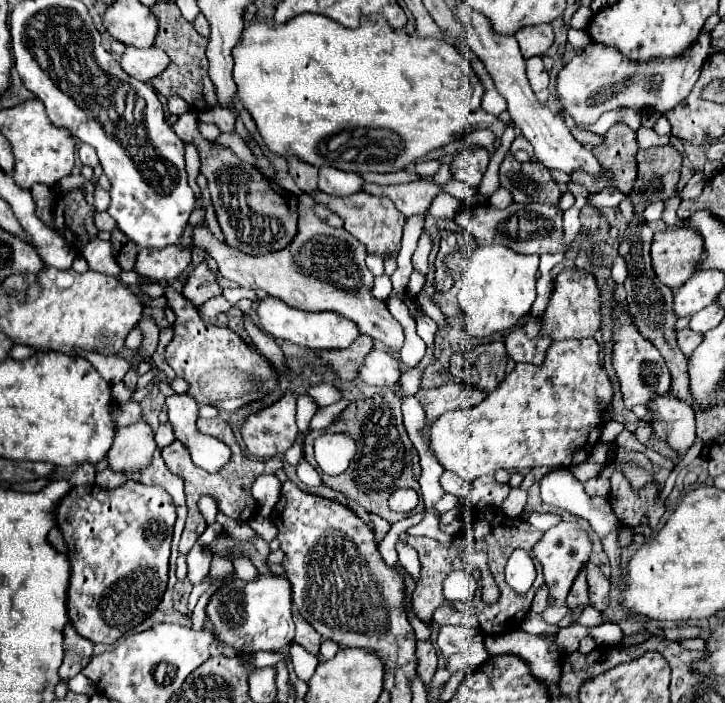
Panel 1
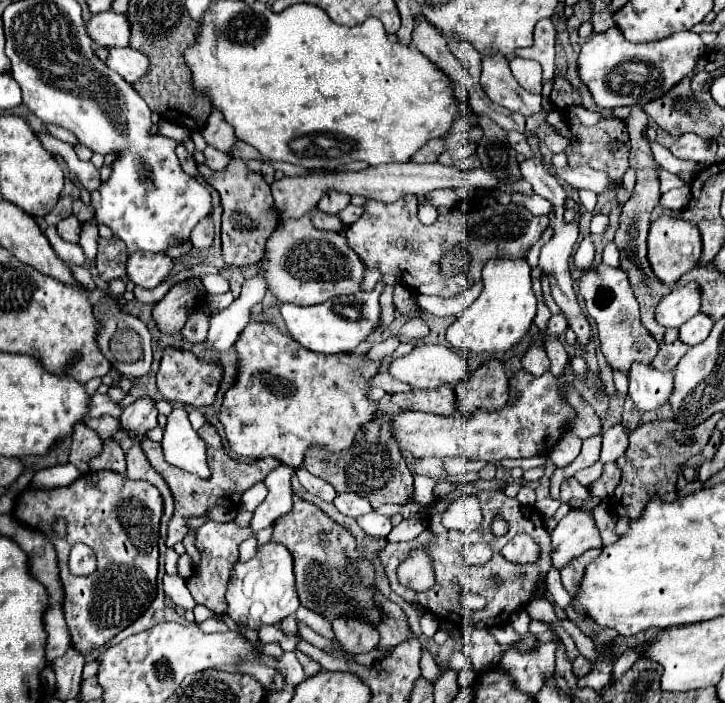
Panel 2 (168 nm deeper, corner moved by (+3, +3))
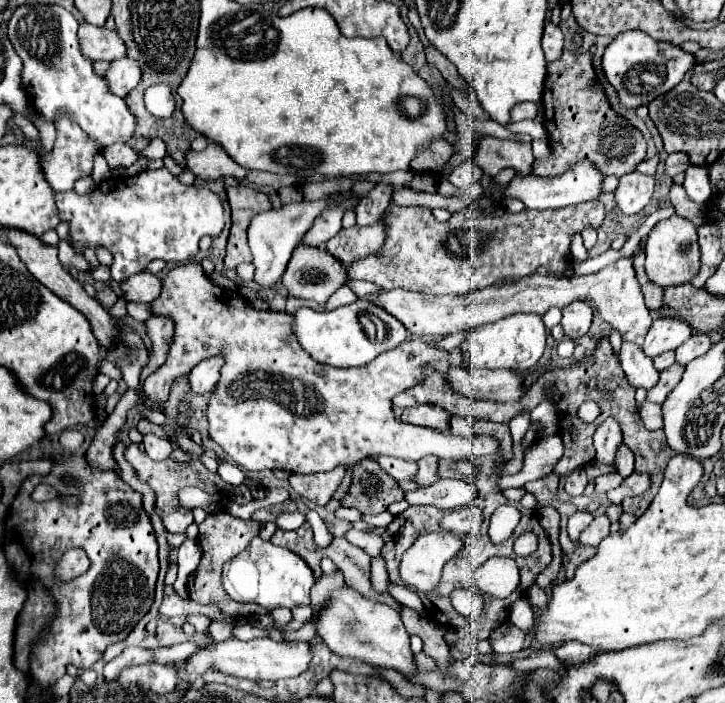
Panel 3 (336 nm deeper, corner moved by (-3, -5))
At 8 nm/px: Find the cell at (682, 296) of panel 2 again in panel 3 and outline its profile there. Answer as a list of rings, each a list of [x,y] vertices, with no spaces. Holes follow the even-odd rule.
[[[655,318],[645,342],[643,342],[643,352],[649,358],[655,358],[663,352],[675,350],[681,346],[685,340],[691,336],[691,326],[685,324],[683,320],[671,320],[671,318]]]

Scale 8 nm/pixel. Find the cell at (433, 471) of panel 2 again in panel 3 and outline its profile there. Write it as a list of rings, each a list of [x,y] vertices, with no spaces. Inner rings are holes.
[[[379,456],[377,458],[379,466],[389,472],[395,480],[411,480],[411,476],[417,472],[417,464],[415,462],[407,462],[401,458],[389,458],[389,456]]]

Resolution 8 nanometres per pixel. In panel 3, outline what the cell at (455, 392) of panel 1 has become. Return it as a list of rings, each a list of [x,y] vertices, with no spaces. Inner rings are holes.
[[[419,404],[415,408],[405,408],[401,414],[401,422],[435,428],[439,432],[449,430],[449,414],[441,406],[435,406],[435,404]]]

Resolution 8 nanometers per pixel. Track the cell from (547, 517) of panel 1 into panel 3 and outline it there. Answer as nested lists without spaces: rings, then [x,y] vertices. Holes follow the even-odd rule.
[[[575,512],[571,518],[569,518],[569,524],[567,524],[567,532],[569,532],[569,538],[577,544],[577,536],[593,522],[593,514],[591,512]]]

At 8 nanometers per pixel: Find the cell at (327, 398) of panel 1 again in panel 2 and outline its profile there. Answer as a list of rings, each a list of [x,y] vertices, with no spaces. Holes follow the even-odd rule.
[[[390,337],[387,340],[375,344],[368,353],[366,353],[366,359],[380,360],[385,356],[390,356],[401,343],[398,337]]]

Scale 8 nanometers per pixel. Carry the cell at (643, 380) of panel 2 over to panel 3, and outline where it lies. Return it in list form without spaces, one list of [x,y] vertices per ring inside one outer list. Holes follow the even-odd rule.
[[[623,342],[621,350],[619,350],[619,362],[621,362],[621,368],[623,368],[627,380],[635,388],[651,390],[657,384],[659,372],[653,368],[653,360],[645,356],[641,346]]]

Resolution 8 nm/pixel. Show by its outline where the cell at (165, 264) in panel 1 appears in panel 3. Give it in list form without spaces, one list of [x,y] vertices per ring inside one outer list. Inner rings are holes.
[[[137,272],[131,278],[121,282],[121,298],[125,302],[139,302],[139,304],[149,304],[153,302],[159,292],[161,292],[161,280],[155,274],[147,272]]]

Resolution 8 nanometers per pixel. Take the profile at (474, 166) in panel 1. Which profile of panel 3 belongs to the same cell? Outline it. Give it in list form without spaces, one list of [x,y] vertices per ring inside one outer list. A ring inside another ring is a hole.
[[[469,158],[469,160],[465,160],[465,162],[461,162],[459,166],[453,168],[453,172],[449,174],[449,182],[453,186],[465,190],[469,184],[477,182],[481,176],[483,176],[483,170],[475,164],[473,158]]]

